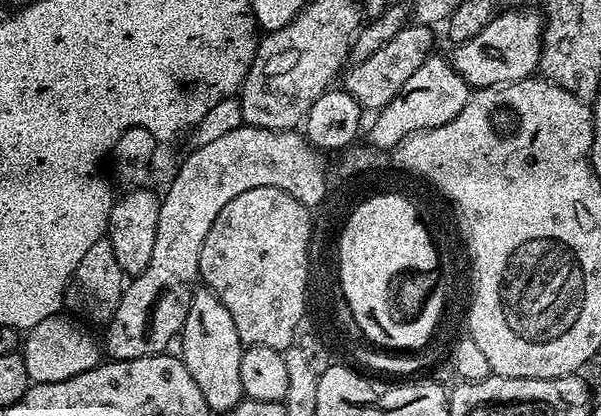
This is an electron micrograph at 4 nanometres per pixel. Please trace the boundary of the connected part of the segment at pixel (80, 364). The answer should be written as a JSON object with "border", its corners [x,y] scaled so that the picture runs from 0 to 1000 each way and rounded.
{"border":[[[97,755],[72,764],[72,774],[40,800],[33,849],[38,870],[45,870],[45,899],[55,923],[116,913],[170,873],[170,829],[163,820],[160,827],[133,784],[136,786],[126,767]]]}

